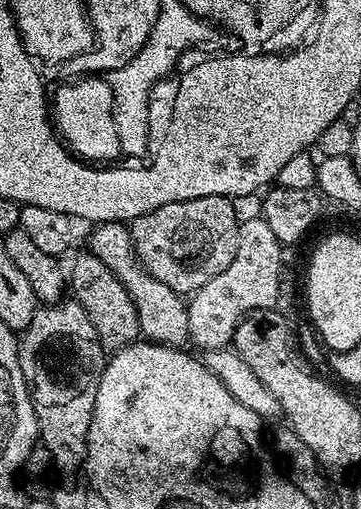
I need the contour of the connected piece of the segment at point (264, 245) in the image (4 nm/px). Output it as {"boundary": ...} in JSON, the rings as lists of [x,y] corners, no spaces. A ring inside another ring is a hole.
{"boundary":[[[266,219],[245,221],[239,225],[237,253],[233,253],[233,261],[229,261],[217,277],[205,281],[187,303],[187,333],[190,342],[195,342],[200,352],[226,348],[234,340],[237,325],[245,316],[267,311],[278,304],[281,265],[285,262],[283,251],[284,244],[280,243],[277,233],[269,229]]]}

